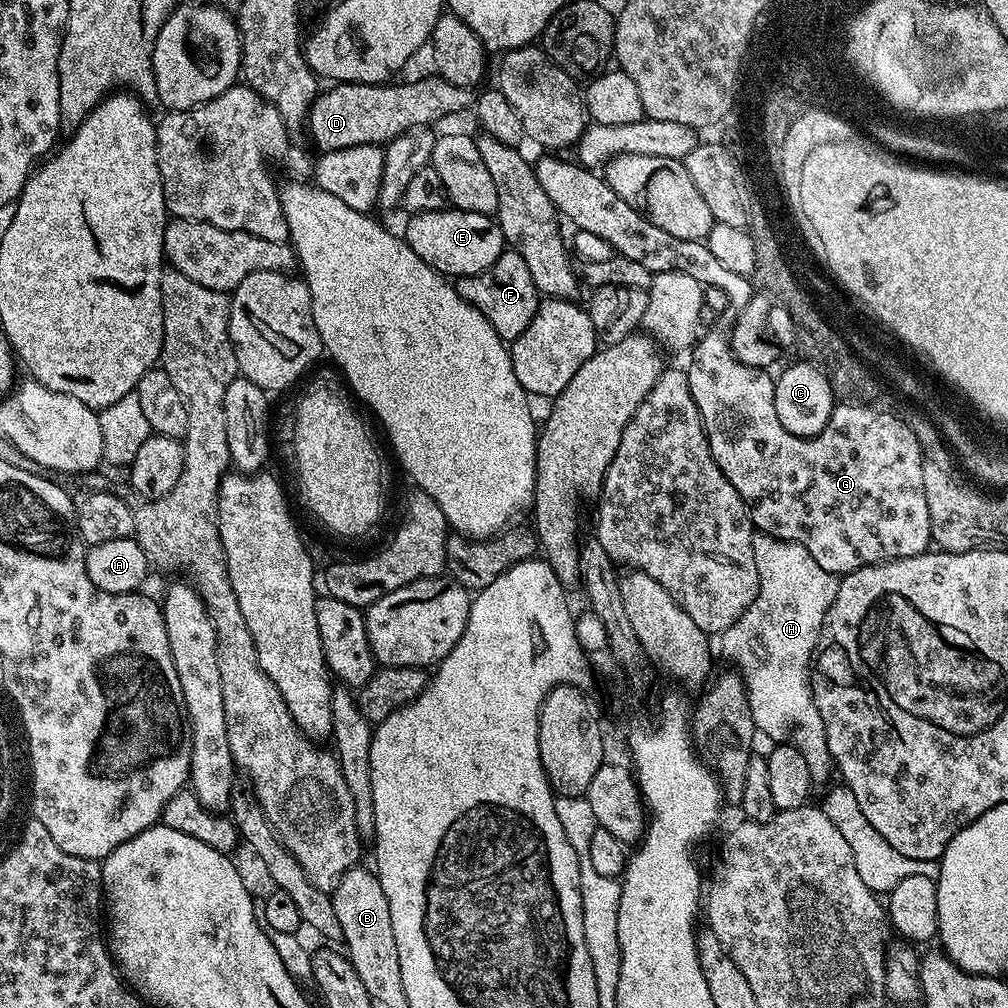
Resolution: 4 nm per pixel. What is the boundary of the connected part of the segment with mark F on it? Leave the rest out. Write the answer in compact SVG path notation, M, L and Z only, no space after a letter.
M511 250L504 251L498 262L494 262L494 266L490 266L482 274L461 276L455 281L455 285L458 294L477 308L482 318L486 318L486 322L494 326L496 333L505 342L517 340L522 330L530 326L530 318L534 318L542 299L542 294L534 286L534 278L530 278L526 258Z

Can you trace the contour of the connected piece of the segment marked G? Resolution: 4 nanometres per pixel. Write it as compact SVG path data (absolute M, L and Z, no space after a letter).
M544 154L540 161L535 161L536 177L542 190L546 190L546 198L550 198L557 213L567 223L569 220L573 224L573 229L602 238L615 255L639 262L653 274L681 272L690 274L690 278L699 284L726 290L728 308L715 317L716 325L697 339L691 349L692 361L686 364L686 371L690 394L694 398L694 406L698 406L710 454L718 470L726 474L730 486L734 486L734 490L738 490L744 499L753 525L779 540L806 546L822 570L837 574L847 574L862 566L882 564L886 560L917 556L919 552L929 551L932 544L930 510L926 510L926 490L922 490L924 449L921 437L916 437L917 429L907 419L899 420L894 413L876 408L880 406L837 403L828 425L816 436L790 434L790 430L778 422L778 410L774 410L775 379L771 375L768 377L765 369L746 366L732 352L730 337L736 314L752 301L754 295L751 279L742 274L733 274L708 249L704 240L674 238L674 234L666 234L662 226L654 226L654 222L618 198L603 175L579 163L559 160L556 156L559 155Z

